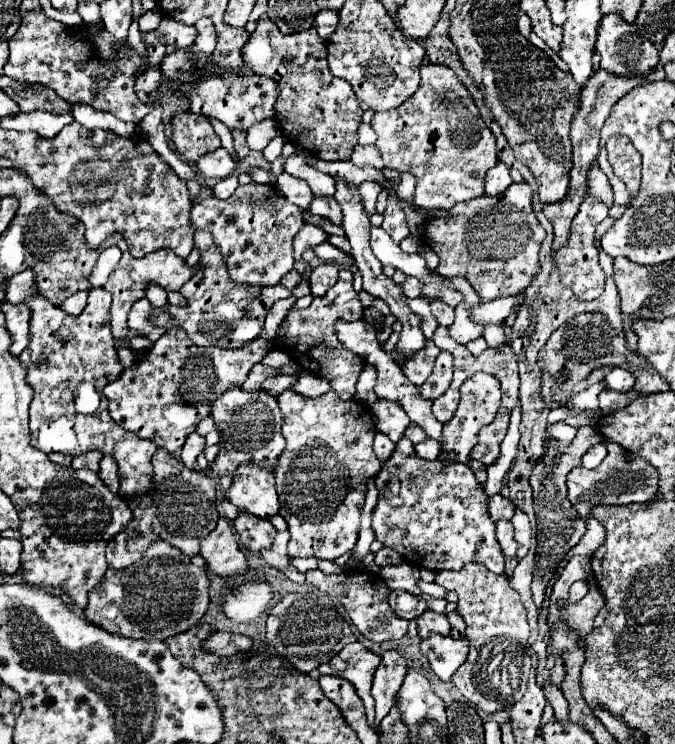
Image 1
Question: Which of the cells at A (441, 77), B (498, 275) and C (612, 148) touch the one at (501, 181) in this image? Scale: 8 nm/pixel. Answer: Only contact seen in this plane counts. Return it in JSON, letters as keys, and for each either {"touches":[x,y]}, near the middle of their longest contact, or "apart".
{"A":{"touches":[485,176]},"B":{"touches":[500,193]},"C":"apart"}

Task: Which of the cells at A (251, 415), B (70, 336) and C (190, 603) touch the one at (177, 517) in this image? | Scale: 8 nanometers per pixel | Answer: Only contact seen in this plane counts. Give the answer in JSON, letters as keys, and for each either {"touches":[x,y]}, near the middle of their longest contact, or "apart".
{"A":{"touches":[211,476]},"B":{"touches":[152,478]},"C":{"touches":[144,551]}}

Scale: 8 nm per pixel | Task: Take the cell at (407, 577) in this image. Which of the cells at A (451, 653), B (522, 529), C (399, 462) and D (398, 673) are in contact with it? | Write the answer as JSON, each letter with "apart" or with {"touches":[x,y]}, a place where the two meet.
{"A":"apart","B":"apart","C":{"touches":[411,565]},"D":"apart"}

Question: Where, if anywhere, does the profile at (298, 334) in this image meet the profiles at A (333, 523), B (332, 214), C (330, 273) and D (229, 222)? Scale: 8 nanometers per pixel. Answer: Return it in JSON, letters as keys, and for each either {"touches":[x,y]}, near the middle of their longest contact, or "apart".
{"A":{"touches":[340,397]},"B":"apart","C":{"touches":[331,286]},"D":"apart"}

